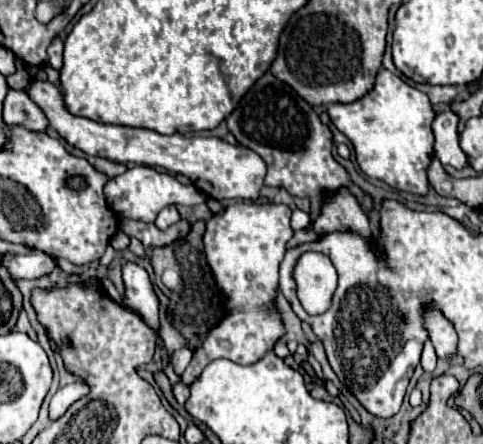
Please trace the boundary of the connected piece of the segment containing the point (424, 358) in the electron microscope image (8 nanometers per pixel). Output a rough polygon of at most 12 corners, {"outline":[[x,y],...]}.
{"outline":[[425,341],[421,365],[425,371],[433,371],[437,363],[431,341]]}

